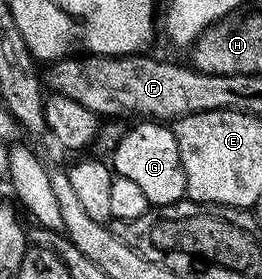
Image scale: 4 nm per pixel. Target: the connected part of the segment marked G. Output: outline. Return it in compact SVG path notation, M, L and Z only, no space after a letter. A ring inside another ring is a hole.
M139 121L135 128L124 130L123 136L113 148L115 175L129 177L129 181L141 188L148 204L164 207L177 203L187 194L185 173L181 165L181 153L177 149L174 130L163 121Z

